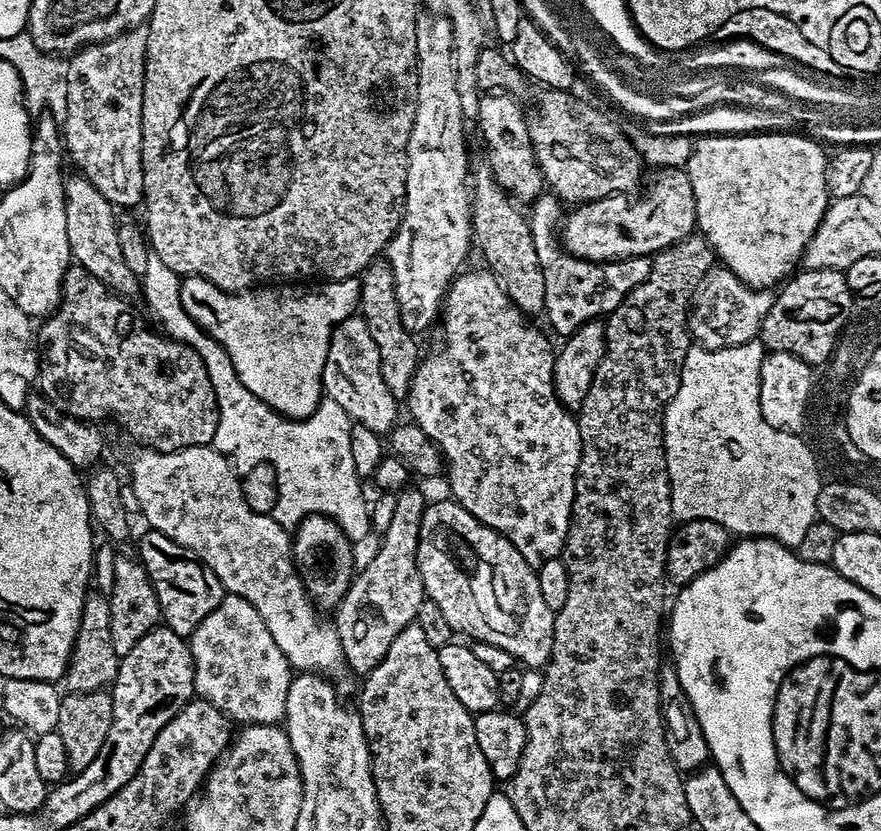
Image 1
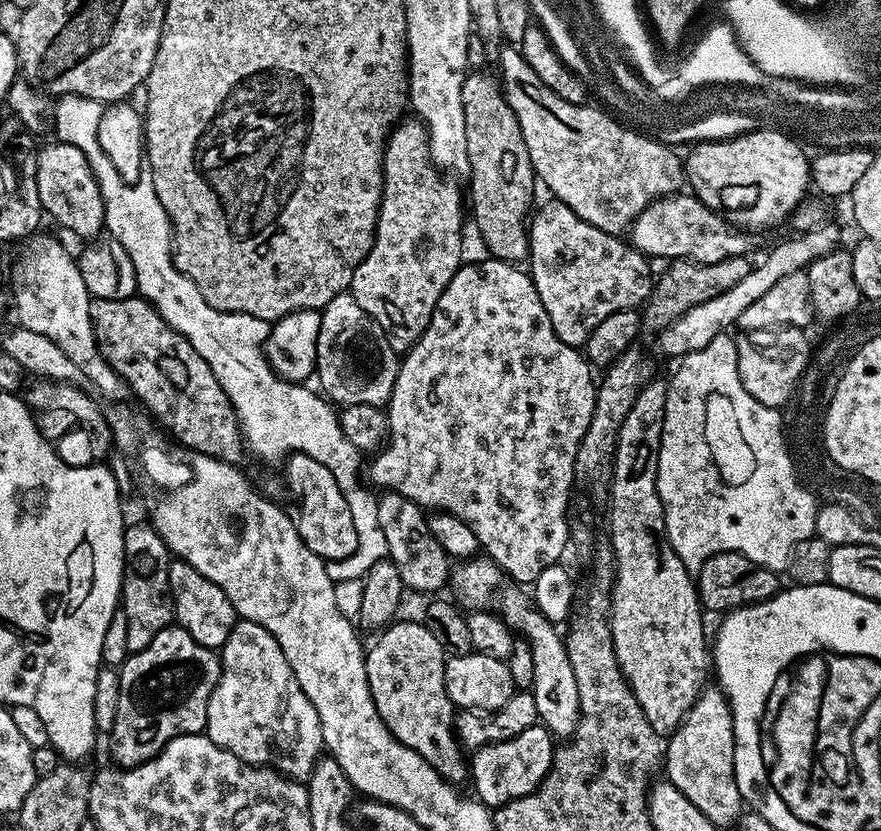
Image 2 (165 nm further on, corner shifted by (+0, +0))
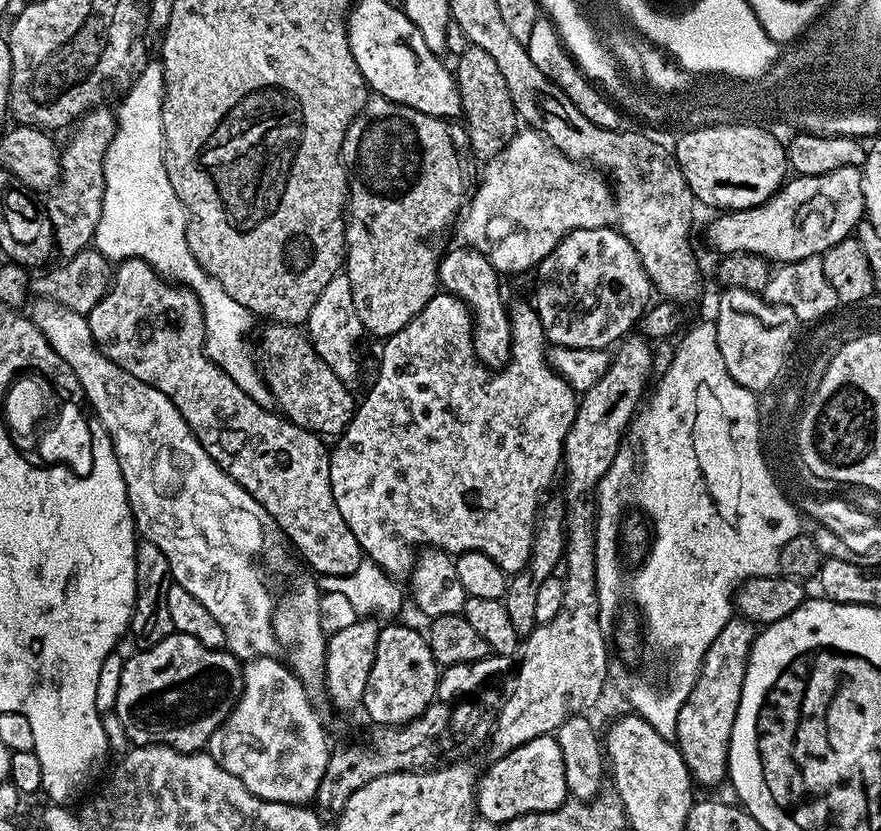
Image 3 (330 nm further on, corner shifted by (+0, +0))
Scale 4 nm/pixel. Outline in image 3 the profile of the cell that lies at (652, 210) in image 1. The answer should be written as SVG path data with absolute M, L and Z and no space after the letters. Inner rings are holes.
M859 167L832 170L822 176L793 175L780 191L770 196L766 202L753 208L721 211L717 215L720 217L708 228L708 244L724 256L733 256L739 252L758 254L762 259L777 265L793 264L811 256L820 256L830 250L830 246L849 239L855 233L857 224L865 219L863 179L864 174Z

